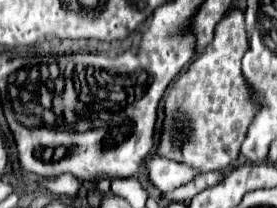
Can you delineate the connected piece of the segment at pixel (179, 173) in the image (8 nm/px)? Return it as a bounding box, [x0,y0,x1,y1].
[145,156,197,192]

